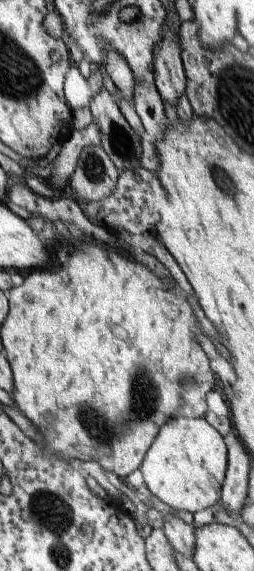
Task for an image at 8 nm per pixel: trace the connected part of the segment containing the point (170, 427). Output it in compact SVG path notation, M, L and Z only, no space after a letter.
M205 417L199 419L170 419L166 424L163 424L155 443L146 453L140 470L145 479L145 485L151 493L173 509L194 514L215 507L220 502L222 483L228 470L227 440L217 430L213 429L213 426L207 422Z

